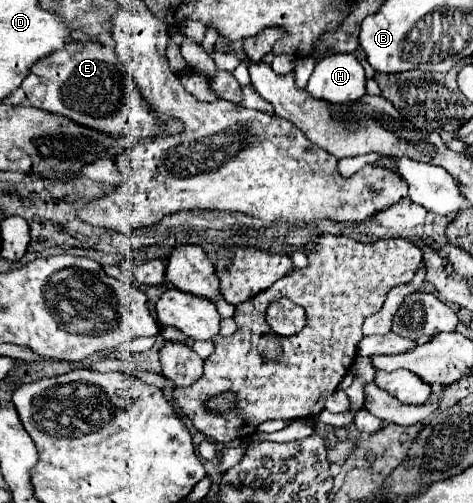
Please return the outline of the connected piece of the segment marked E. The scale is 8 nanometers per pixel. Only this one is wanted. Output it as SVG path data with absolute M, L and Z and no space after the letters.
M72 40L66 48L38 60L20 88L26 92L30 106L52 114L62 114L80 126L90 126L108 136L140 140L158 134L176 134L182 130L182 124L176 120L160 126L156 114L150 106L146 106L136 86L118 86L120 72L126 72L126 68L118 60L114 48L98 42Z

